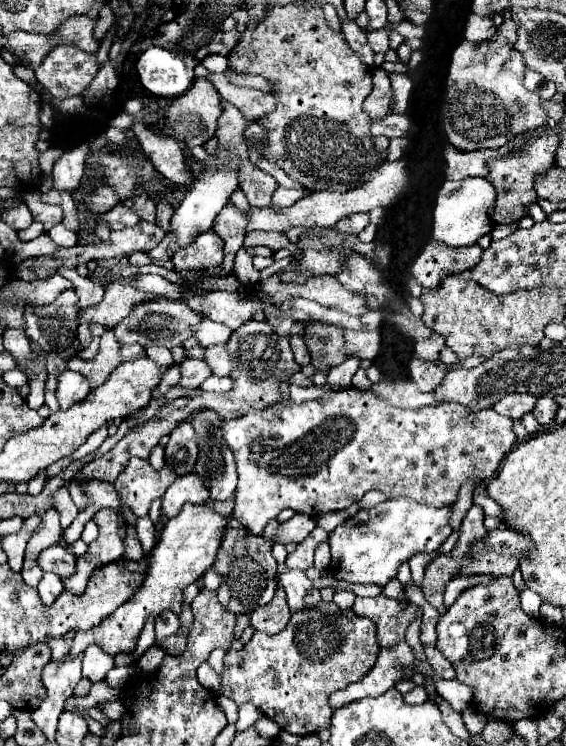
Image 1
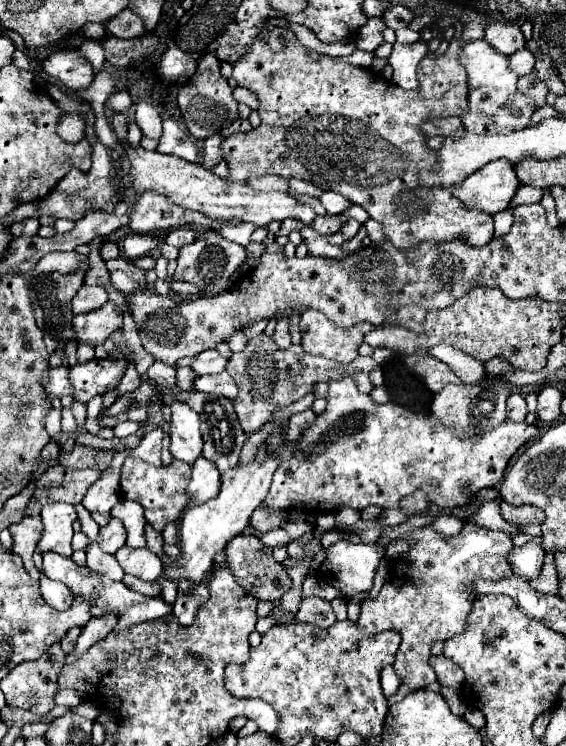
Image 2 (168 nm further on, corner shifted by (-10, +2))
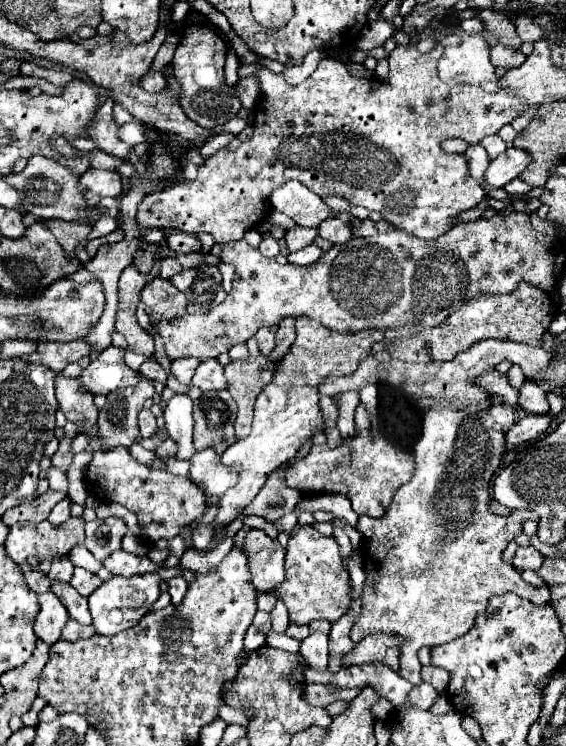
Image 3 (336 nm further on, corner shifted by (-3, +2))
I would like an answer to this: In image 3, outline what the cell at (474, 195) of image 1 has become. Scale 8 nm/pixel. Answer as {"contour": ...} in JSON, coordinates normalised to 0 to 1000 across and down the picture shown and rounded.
{"contour":[[[896,200],[892,205],[885,205],[882,210],[875,210],[860,229],[857,229],[857,248],[882,253],[892,251],[896,245],[903,245],[928,224],[935,221],[935,205],[924,205],[920,200]]]}

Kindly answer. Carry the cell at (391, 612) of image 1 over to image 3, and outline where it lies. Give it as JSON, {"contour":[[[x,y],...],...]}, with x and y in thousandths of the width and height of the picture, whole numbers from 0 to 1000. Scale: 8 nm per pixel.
{"contour":[[[793,538],[765,540],[747,559],[747,580],[733,597],[737,631],[723,647],[708,650],[673,696],[638,693],[631,712],[638,706],[641,717],[641,760],[648,768],[641,787],[641,819],[627,838],[620,840],[620,857],[631,862],[663,846],[687,846],[712,854],[708,865],[708,894],[705,902],[730,918],[744,918],[740,905],[744,889],[737,873],[744,867],[769,867],[818,854],[843,822],[860,814],[864,800],[878,795],[910,795],[949,811],[966,811],[970,787],[942,787],[928,782],[913,763],[892,757],[885,739],[906,725],[910,714],[920,712],[928,696],[949,696],[942,685],[906,685],[899,693],[878,693],[864,685],[864,645],[885,623],[885,602],[892,597],[892,583],[875,575],[871,559],[860,548],[850,551],[846,543],[829,543],[822,548],[800,546]]]}

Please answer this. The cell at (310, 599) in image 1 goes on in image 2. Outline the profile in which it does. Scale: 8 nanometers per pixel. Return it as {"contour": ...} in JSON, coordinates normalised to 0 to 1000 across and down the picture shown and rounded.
{"contour":[[[544,800],[544,803],[534,803],[523,832],[558,838],[562,843],[580,843],[580,840],[587,840],[587,835],[594,835],[594,824],[590,824],[583,808],[569,806],[565,800]]]}

